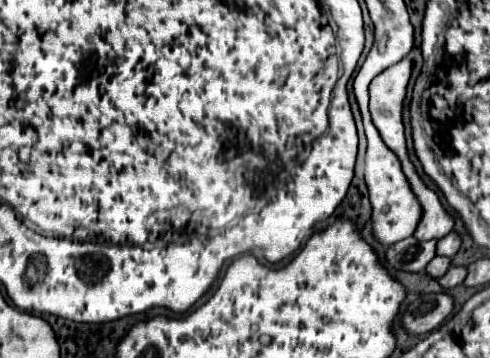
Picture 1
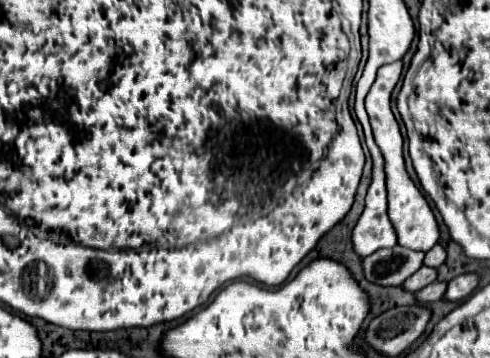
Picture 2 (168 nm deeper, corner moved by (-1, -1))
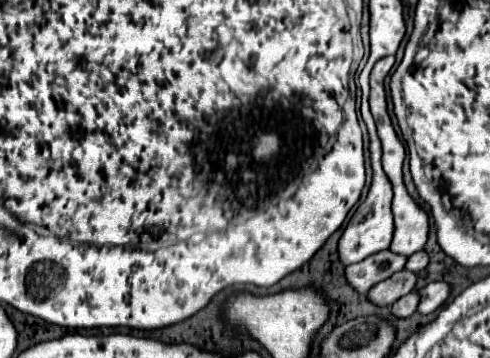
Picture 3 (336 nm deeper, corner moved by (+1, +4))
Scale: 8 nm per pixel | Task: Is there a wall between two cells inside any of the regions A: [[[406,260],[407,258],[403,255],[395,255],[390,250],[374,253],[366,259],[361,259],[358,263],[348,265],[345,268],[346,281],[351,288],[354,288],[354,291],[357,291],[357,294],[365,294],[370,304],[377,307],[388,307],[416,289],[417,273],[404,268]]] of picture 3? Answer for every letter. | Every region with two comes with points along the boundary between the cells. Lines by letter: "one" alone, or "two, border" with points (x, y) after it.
A: two, border (405, 268), (376, 282), (364, 293)

